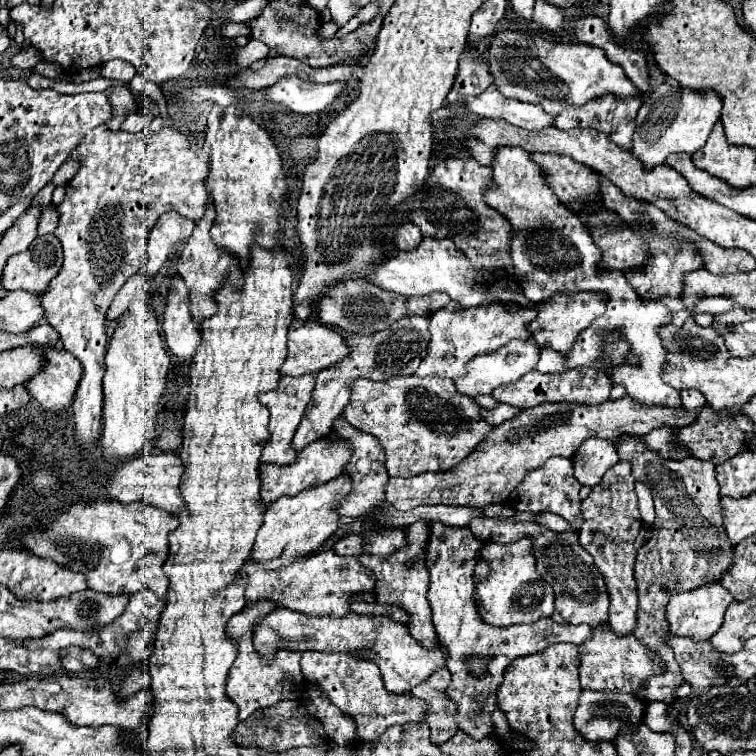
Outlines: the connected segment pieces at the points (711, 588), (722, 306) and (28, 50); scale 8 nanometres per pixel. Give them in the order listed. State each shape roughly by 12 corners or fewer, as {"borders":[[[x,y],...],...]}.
{"borders":[[[709,584],[669,600],[677,636],[709,640],[733,602]],[[699,298],[693,312],[727,312],[733,298]],[[28,46],[11,60],[13,67],[30,70],[41,61],[40,52]]]}

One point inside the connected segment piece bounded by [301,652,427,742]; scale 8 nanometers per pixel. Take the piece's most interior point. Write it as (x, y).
(354, 686)

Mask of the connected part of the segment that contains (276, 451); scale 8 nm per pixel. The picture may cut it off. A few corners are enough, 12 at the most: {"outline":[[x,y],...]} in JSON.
{"outline":[[281,376],[267,406],[269,440],[261,462],[291,464],[293,434],[311,400],[315,376]]}

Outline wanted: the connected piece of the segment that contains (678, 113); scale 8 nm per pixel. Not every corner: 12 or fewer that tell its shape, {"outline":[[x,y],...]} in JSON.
{"outline":[[667,78],[637,114],[633,156],[695,154],[721,116],[715,90]]}

